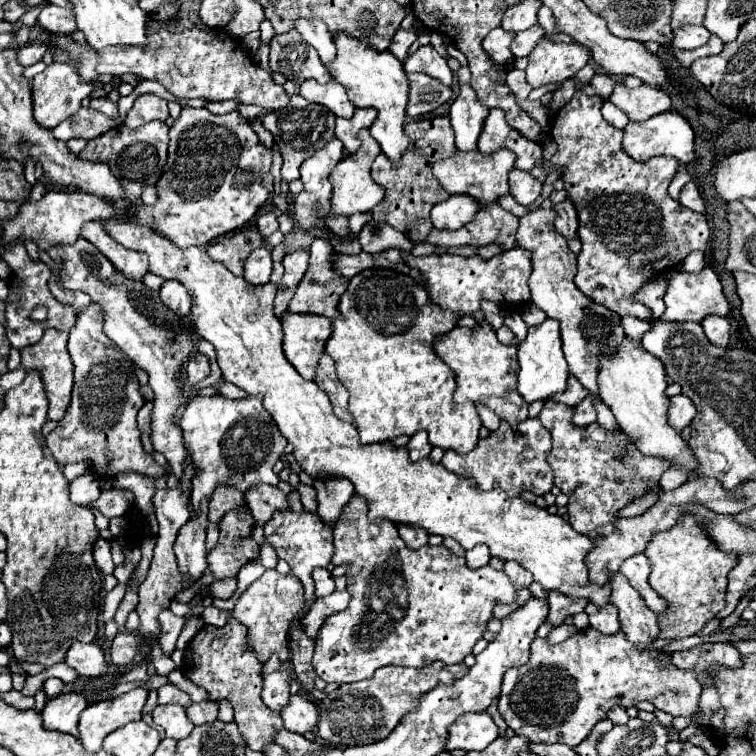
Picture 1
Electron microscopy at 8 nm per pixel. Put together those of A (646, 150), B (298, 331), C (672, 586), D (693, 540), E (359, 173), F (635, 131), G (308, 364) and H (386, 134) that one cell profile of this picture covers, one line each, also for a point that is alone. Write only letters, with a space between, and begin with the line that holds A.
A F
B G
C D
E
H

